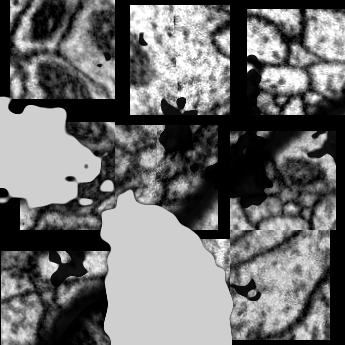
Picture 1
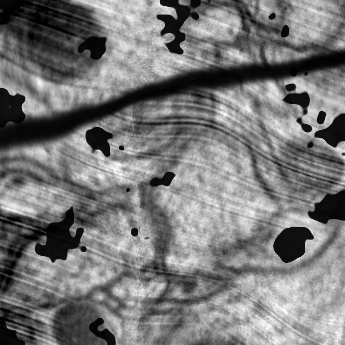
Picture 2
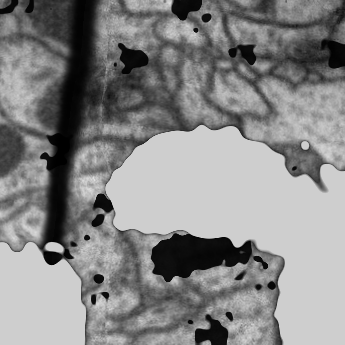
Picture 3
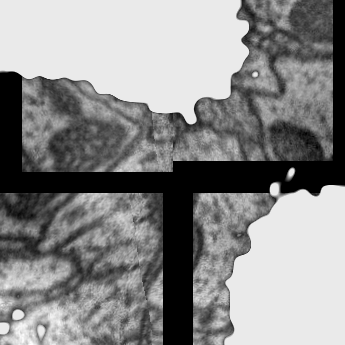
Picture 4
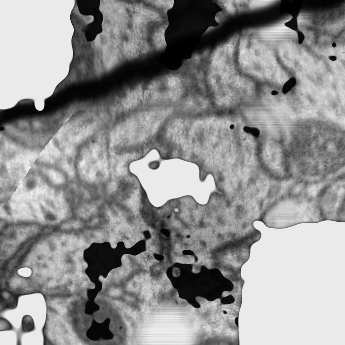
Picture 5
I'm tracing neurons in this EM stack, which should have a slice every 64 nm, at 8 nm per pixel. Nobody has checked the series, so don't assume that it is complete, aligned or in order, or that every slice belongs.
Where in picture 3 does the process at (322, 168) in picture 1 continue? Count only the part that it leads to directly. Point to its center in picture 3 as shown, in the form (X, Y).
(315, 135)

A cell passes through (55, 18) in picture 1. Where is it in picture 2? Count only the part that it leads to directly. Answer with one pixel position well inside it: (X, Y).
(2, 42)

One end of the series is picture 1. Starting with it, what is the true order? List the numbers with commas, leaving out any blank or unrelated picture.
1, 4, 2, 5, 3

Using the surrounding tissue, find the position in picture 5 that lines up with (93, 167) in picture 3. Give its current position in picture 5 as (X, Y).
(128, 146)

